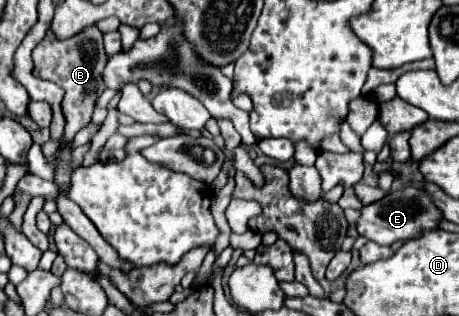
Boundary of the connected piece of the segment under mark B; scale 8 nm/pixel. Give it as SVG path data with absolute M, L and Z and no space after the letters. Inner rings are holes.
M91 24L83 28L79 34L67 40L57 40L51 30L47 30L45 38L35 46L33 50L33 62L35 62L35 76L41 76L43 80L57 82L65 90L65 98L61 102L63 114L65 114L65 132L63 132L63 142L71 144L75 134L91 122L97 98L103 94L105 80L103 80L103 70L107 62L107 54L103 48L103 32ZM89 44L89 52L87 52Z

